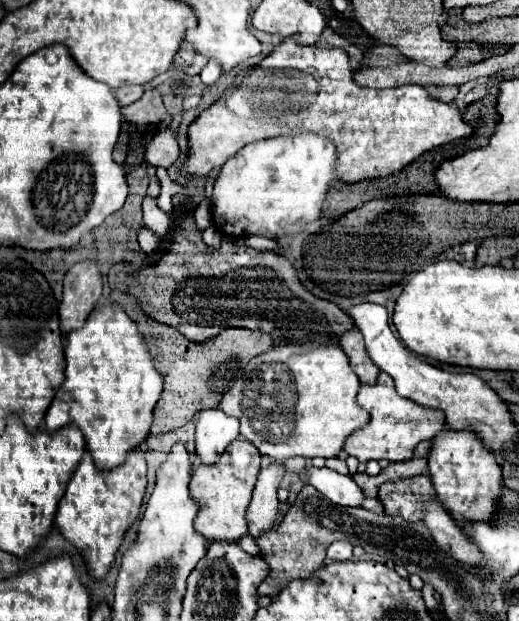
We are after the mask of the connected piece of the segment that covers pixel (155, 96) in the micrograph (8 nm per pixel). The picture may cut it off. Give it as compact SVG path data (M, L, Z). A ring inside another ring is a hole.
M157 88L145 90L143 98L137 104L125 106L125 120L133 124L169 124L171 116L163 106L163 96Z

